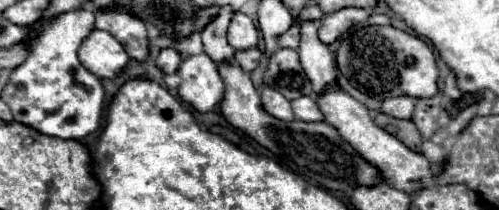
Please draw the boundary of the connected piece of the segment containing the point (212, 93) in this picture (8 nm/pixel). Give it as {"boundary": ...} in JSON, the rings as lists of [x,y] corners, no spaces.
{"boundary":[[[206,53],[192,55],[186,61],[182,61],[178,75],[182,77],[178,95],[196,111],[206,113],[222,101],[224,83],[218,75],[216,63]]]}

